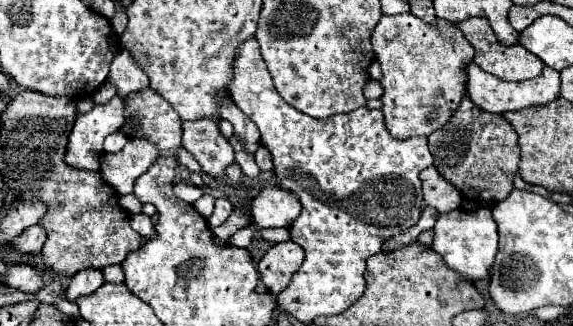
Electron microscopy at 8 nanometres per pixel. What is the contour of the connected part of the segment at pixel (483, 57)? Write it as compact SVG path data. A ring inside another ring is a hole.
M473 17L473 19L467 19L467 21L455 23L455 25L463 31L465 39L475 47L475 59L473 59L473 61L475 61L483 71L487 71L487 73L491 73L491 75L495 75L495 77L499 77L499 79L503 79L503 81L525 81L525 79L533 79L533 77L539 75L541 69L545 67L545 63L543 63L539 57L531 55L525 47L521 47L521 45L511 45L511 47L501 45L501 43L495 39L489 21L483 19L483 17Z

